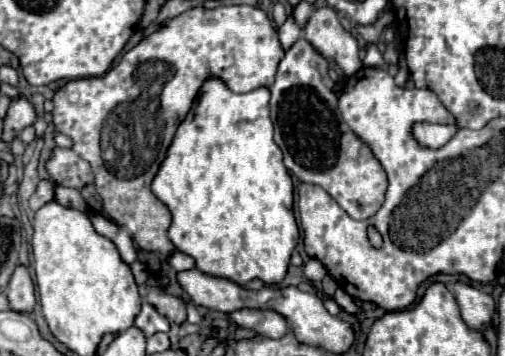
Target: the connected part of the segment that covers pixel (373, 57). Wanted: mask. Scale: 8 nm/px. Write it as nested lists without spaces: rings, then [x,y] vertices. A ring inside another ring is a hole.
[[[369,45],[367,49],[367,55],[363,59],[363,65],[375,65],[375,67],[383,67],[383,57],[377,49],[377,45]]]

